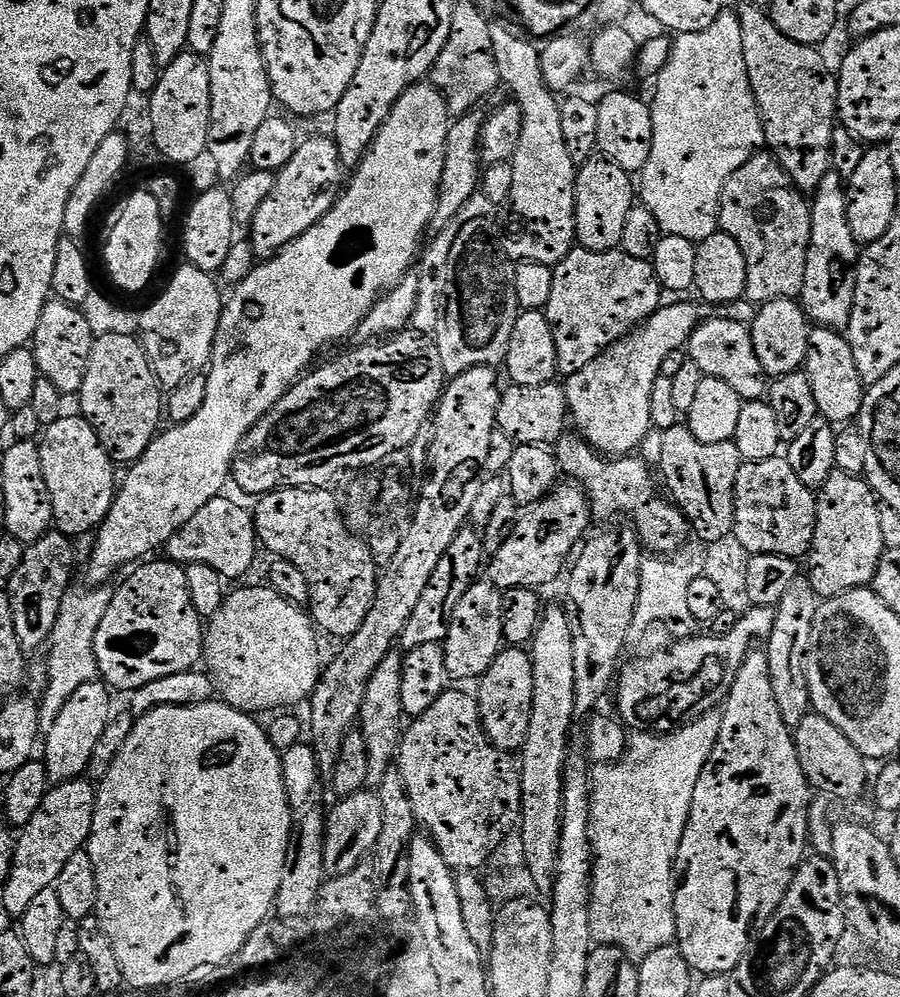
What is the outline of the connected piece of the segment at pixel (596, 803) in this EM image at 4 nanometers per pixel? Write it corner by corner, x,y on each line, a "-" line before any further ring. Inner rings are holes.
711,712
700,716
687,728
680,728
670,733
648,733
641,731
635,733
628,742
628,749
623,753
623,759
616,763
599,764
591,769
592,778
592,847
594,849
594,863
592,866
592,905
590,906
590,930
593,941
597,945
612,944
620,948
627,956
637,961
645,960
654,950
667,948
676,940
676,890
677,881
672,880
672,872
676,868
676,855
680,849
682,836
690,818
690,806
694,802
694,786
698,786
698,778
706,766
706,762
717,744
718,734
721,732
722,716

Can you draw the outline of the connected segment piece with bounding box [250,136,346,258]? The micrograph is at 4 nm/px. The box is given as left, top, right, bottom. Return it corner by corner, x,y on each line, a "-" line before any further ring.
320,136
305,139
296,149
294,158
280,169
273,193
258,207
250,223
250,243
257,257
271,258
297,240
300,235
296,233
296,218
323,218
336,205
338,193
345,184
346,167
340,160
335,139
323,140

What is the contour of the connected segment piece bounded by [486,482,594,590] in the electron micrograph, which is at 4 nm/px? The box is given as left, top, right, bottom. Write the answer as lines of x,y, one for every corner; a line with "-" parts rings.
575,482
557,484
545,500
531,505
519,517
508,540
491,557
486,568
487,575
501,590
511,588
540,590
543,584
554,583
559,578
560,571
562,576
570,557
589,535
588,523
591,520
594,520
594,513
584,489

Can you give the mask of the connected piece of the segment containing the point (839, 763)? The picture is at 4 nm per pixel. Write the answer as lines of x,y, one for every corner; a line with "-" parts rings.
809,714
802,718
802,722
794,729
794,739
798,762
802,762
802,770
815,791
817,788
836,800
848,800
847,802
855,802
869,791
869,761
854,746
854,742
850,742
850,738
846,738
846,734
838,730
838,726
834,726
826,718

